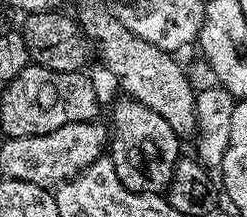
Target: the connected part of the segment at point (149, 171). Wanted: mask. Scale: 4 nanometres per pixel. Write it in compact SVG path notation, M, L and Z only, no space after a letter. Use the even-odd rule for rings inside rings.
M126 96L119 98L111 110L115 130L113 126L113 133L109 138L109 157L113 168L117 168L117 177L121 179L121 184L125 189L138 194L162 195L166 191L167 185L171 183L171 173L175 171L175 166L181 157L181 151L179 151L181 135L173 132L173 128L169 128L169 120L165 120L165 116L153 112L147 105L141 104L135 98Z

